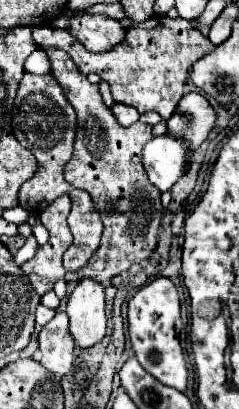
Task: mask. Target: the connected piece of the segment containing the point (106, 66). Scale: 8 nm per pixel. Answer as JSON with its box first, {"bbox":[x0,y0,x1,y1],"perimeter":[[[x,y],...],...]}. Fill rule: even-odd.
{"bbox":[32,16,214,120],"perimeter":[[[152,16],[142,24],[136,24],[126,32],[126,40],[114,50],[104,54],[88,52],[68,30],[52,30],[48,26],[34,26],[32,36],[40,48],[60,48],[68,52],[76,68],[88,76],[90,72],[98,74],[104,82],[110,84],[114,102],[134,106],[140,114],[154,110],[168,120],[176,110],[180,98],[184,96],[184,84],[188,80],[188,70],[194,60],[212,52],[214,44],[184,18]]]}

